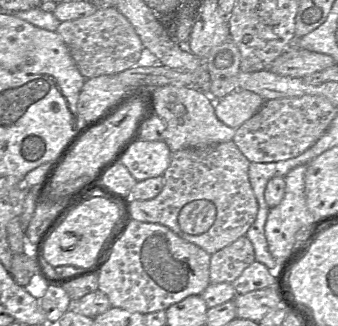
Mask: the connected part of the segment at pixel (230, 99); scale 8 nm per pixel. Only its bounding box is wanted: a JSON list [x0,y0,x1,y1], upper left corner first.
[214,90,264,128]

